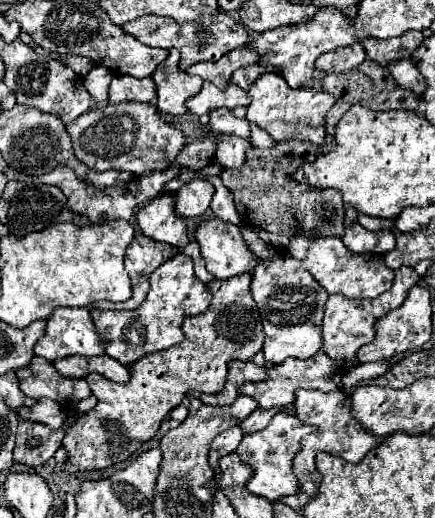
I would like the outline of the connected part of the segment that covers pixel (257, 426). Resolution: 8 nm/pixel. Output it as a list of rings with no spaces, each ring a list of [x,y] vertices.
[[[293,404],[283,406],[283,408],[273,408],[273,410],[255,410],[247,420],[243,420],[243,422],[241,422],[243,432],[245,432],[245,434],[253,434],[253,432],[263,430],[263,428],[271,422],[273,414],[277,414],[277,412],[287,412],[287,414],[293,414],[293,416],[295,416]]]

